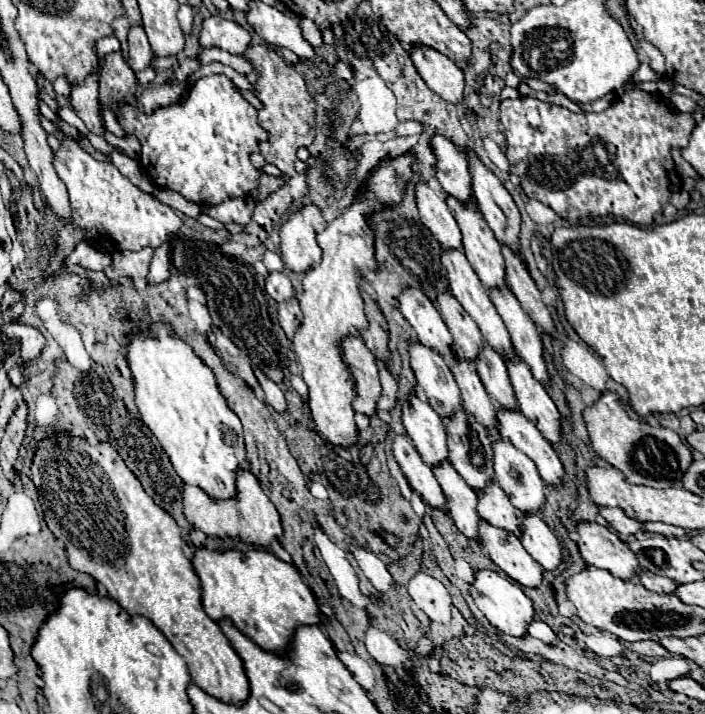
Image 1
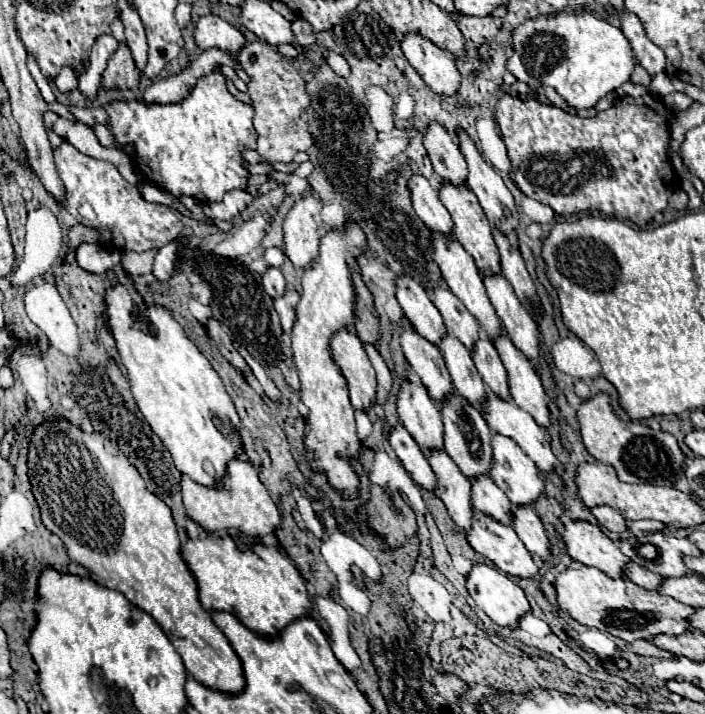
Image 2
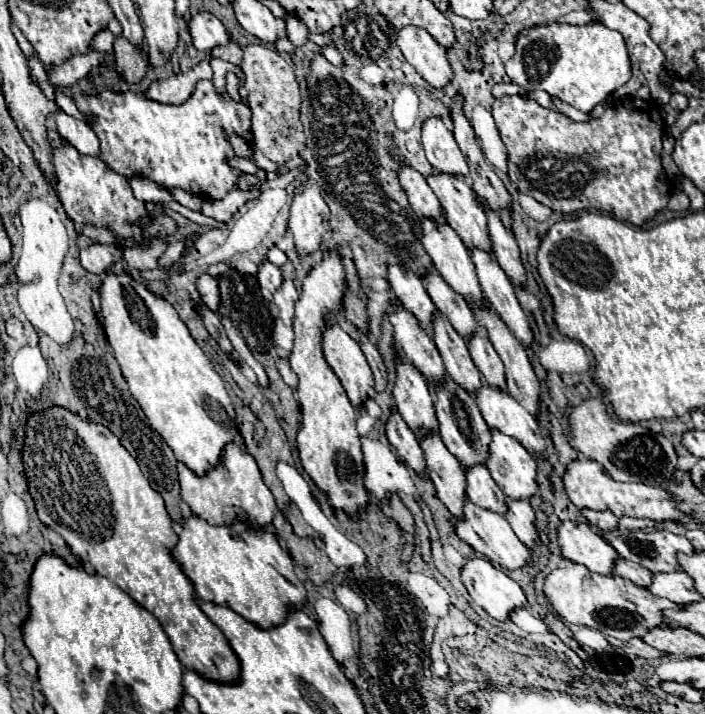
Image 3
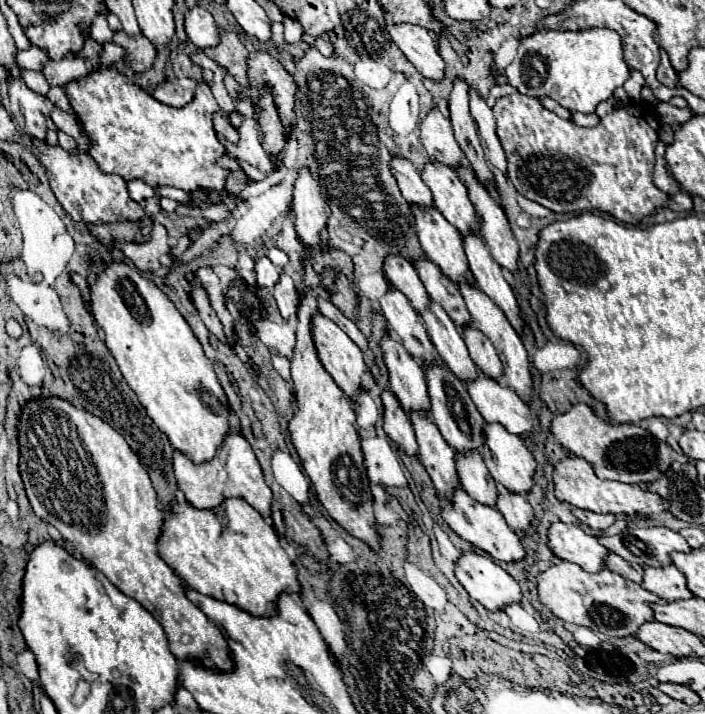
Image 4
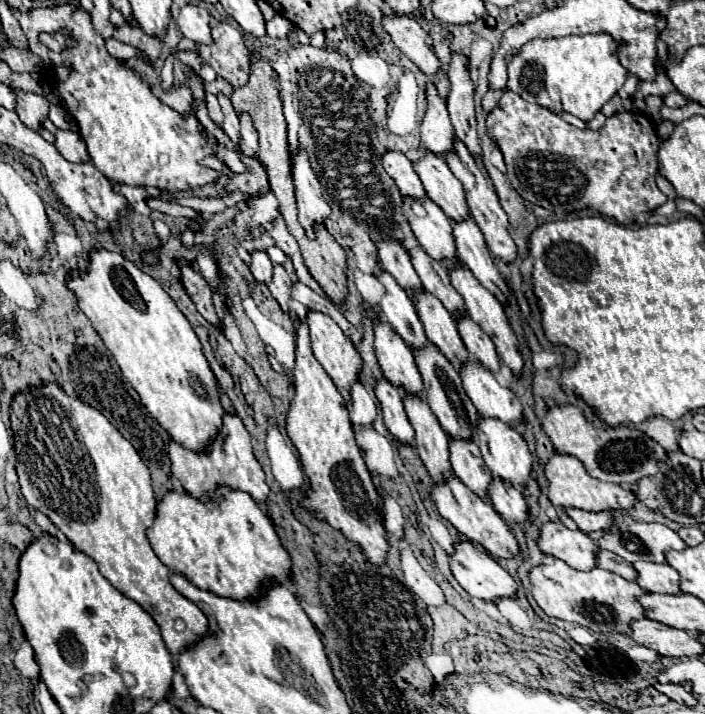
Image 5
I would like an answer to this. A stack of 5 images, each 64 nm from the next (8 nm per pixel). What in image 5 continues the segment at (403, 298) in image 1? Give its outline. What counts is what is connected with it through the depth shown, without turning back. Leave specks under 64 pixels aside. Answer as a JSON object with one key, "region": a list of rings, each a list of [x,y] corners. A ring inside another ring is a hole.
{"region":[[[384,238],[384,240],[378,240],[376,248],[378,248],[378,258],[380,258],[382,270],[390,272],[402,288],[406,288],[406,290],[422,288],[420,278],[416,276],[416,270],[412,268],[410,256],[400,242],[396,242],[394,238]]]}

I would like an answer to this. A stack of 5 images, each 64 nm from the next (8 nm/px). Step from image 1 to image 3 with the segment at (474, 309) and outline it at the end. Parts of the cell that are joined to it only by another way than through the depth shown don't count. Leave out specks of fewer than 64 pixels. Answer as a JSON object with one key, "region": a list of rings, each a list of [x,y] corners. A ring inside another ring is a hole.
{"region":[[[422,218],[422,244],[424,244],[428,256],[432,258],[434,268],[442,274],[442,278],[456,292],[460,292],[468,300],[470,306],[476,306],[476,304],[484,302],[484,294],[482,294],[482,288],[478,284],[476,272],[472,268],[472,260],[468,256],[468,250],[466,250],[462,238],[456,234],[454,228],[450,228],[446,222],[436,222],[432,218]]]}

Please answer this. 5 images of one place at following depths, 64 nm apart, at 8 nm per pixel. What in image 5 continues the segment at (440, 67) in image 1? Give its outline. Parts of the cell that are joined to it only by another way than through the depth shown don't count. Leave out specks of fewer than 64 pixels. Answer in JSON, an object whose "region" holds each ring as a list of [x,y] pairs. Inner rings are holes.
{"region":[[[384,14],[382,16],[384,30],[392,36],[392,42],[424,72],[436,74],[440,70],[440,62],[428,46],[428,32],[418,24],[412,16]]]}

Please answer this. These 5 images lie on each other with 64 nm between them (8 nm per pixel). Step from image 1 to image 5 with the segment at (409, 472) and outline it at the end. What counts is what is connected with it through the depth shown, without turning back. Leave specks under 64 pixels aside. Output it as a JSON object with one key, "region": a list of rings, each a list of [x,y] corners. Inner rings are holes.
{"region":[[[378,376],[374,392],[376,392],[376,398],[382,406],[384,424],[390,430],[390,434],[400,442],[412,444],[414,442],[414,428],[410,426],[410,422],[406,418],[400,390],[394,384],[390,384],[384,376]]]}

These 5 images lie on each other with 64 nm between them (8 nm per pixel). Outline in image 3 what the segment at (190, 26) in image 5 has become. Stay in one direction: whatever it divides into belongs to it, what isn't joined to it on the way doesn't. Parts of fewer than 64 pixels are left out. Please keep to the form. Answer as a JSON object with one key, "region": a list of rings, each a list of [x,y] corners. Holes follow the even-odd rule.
{"region":[[[196,12],[194,16],[190,16],[188,28],[196,50],[210,52],[214,46],[226,44],[230,40],[224,24],[210,12]]]}

